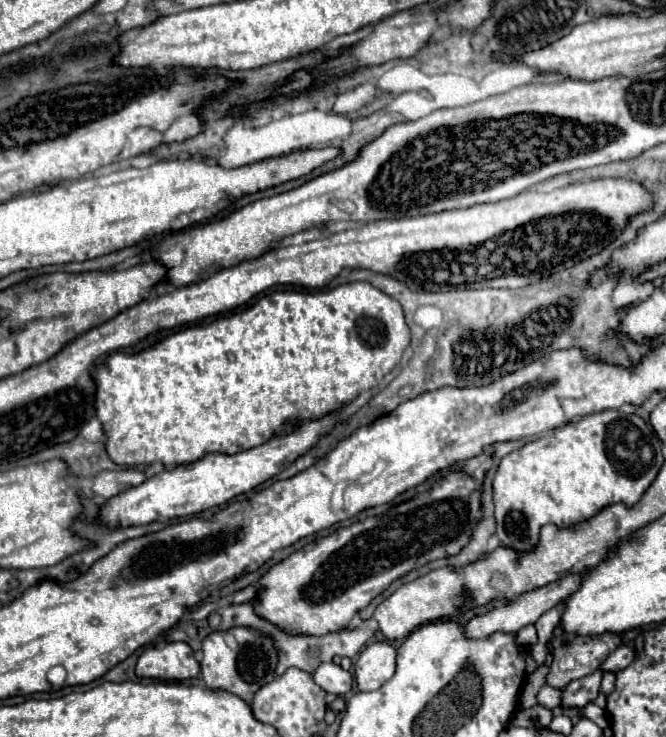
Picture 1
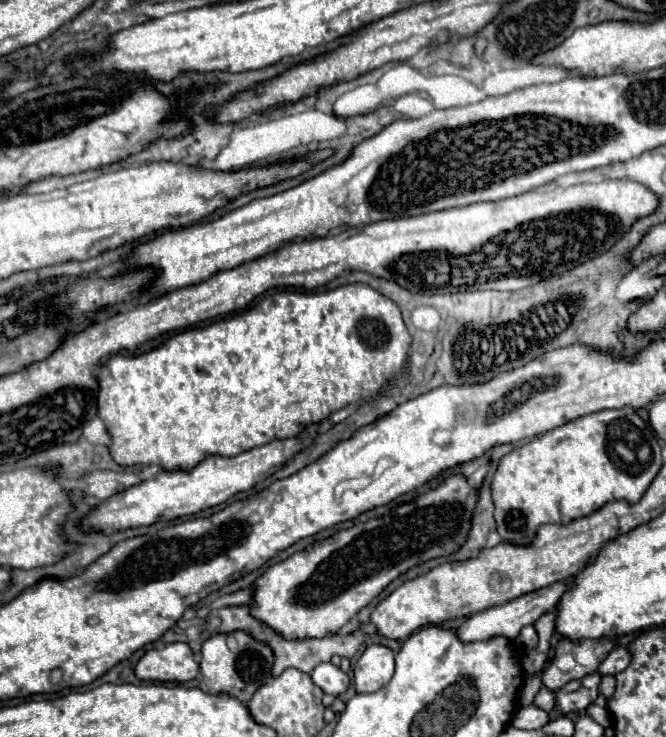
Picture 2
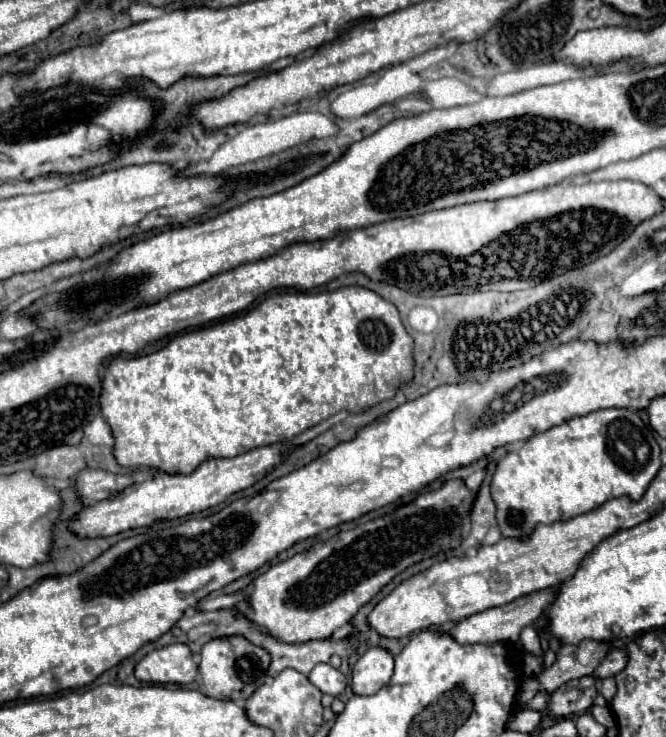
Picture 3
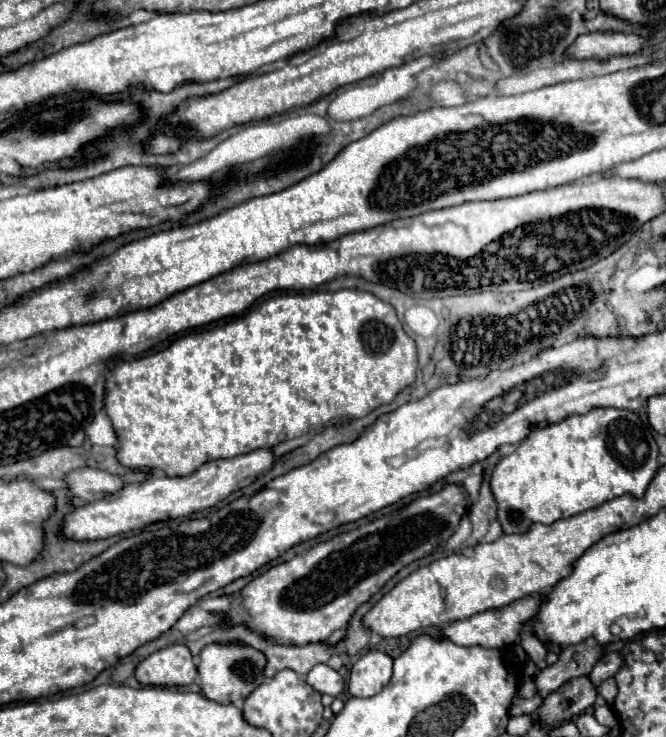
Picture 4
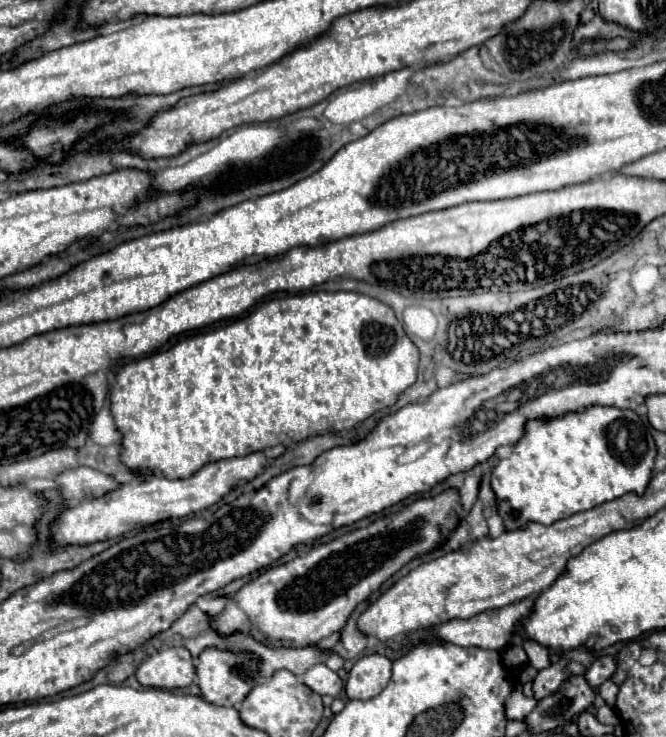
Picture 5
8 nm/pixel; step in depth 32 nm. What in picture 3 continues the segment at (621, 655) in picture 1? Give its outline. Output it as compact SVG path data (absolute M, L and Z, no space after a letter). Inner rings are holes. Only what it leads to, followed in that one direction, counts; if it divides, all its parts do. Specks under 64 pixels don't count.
M612 650L602 662L600 666L594 670L596 678L608 678L614 676L618 672L622 672L622 668L626 668L628 664L628 654L624 650Z

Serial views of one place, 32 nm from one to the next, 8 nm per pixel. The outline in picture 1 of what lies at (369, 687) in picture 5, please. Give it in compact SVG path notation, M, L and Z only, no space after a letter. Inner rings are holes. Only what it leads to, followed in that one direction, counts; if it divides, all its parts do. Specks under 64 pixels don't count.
M372 642L368 644L356 664L354 676L360 692L378 690L384 682L388 682L396 672L396 648L390 642Z

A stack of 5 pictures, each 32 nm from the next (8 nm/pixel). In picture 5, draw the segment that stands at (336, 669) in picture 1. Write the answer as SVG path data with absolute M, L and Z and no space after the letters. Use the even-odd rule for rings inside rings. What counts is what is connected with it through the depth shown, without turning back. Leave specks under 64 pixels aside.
M316 664L316 666L312 666L306 674L304 674L304 684L308 686L308 688L312 688L314 692L318 692L318 694L330 694L330 696L338 696L340 694L340 690L344 688L344 682L342 682L342 678L334 672L334 670L330 670L326 664Z

